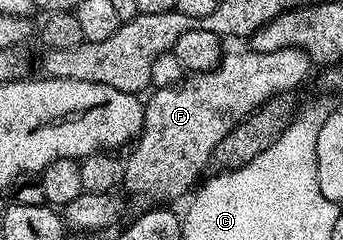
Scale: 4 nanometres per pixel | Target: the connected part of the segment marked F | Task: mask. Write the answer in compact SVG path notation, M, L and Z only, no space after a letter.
M299 47L276 49L276 53L243 49L235 55L223 54L217 67L210 71L191 74L183 78L177 86L151 90L150 100L148 98L145 100L142 112L142 134L133 144L134 152L124 159L125 190L130 190L134 195L143 195L146 199L180 198L186 190L189 192L203 178L202 170L207 170L211 166L213 150L224 137L228 136L229 131L275 95L293 92L295 90L293 87L298 87L305 81L310 67L312 68L310 56Z

